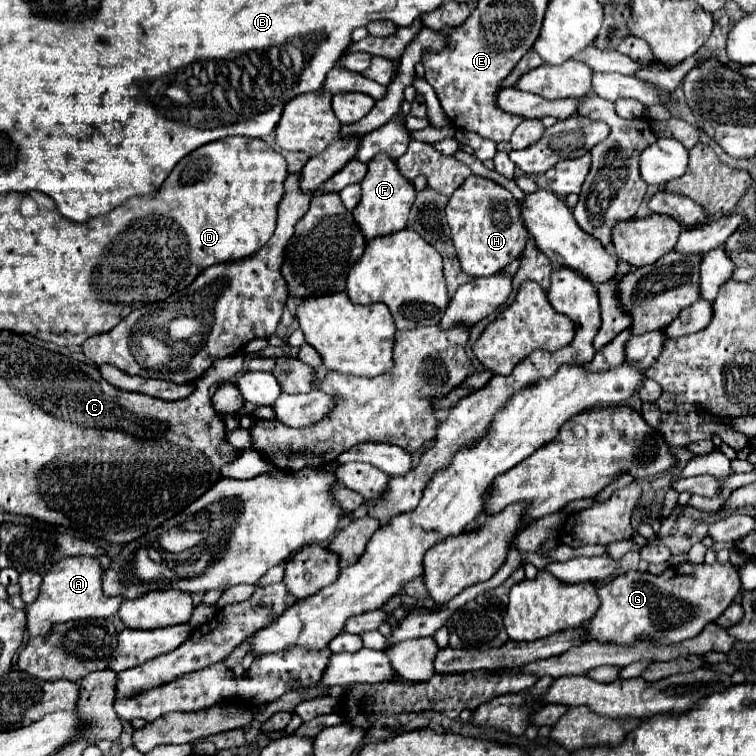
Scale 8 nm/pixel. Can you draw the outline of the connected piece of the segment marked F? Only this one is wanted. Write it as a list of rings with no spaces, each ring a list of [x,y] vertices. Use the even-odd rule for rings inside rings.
[[[380,152],[380,156],[374,156],[368,162],[368,174],[362,180],[362,200],[352,214],[360,224],[366,240],[372,240],[376,236],[394,234],[406,228],[408,212],[414,200],[416,200],[414,184],[410,180],[404,180],[404,176],[400,176],[400,170],[390,156],[384,156],[384,152]]]

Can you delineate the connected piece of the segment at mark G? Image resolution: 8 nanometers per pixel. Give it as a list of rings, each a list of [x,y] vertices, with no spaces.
[[[726,562],[714,564],[678,564],[668,566],[660,576],[650,572],[624,572],[598,588],[600,608],[588,622],[584,642],[634,644],[634,640],[652,640],[652,644],[676,644],[698,636],[706,624],[714,622],[740,592],[736,568]]]

